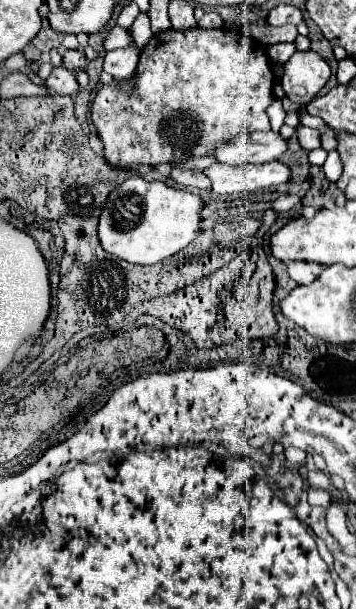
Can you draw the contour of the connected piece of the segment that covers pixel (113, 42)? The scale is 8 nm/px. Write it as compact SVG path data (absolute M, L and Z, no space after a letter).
M114 26L114 28L108 32L108 36L104 38L104 48L106 48L106 52L110 52L110 50L116 50L116 48L126 48L130 42L132 42L130 34L128 34L124 28Z

